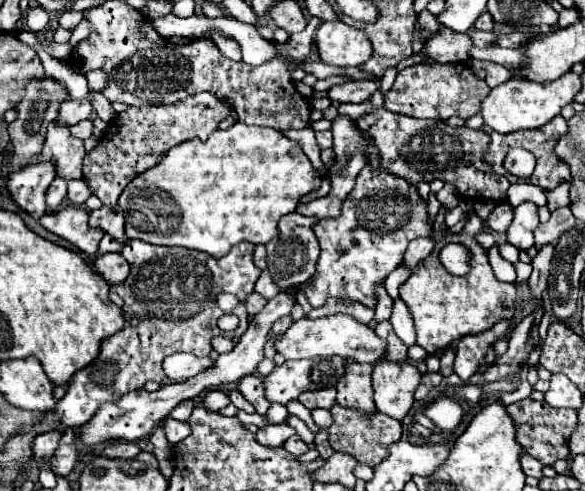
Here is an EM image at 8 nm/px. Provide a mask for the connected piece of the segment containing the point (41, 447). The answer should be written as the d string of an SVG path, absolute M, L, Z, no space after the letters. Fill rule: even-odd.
M51 431L37 435L35 441L33 441L33 451L35 451L35 459L51 459L53 457L53 451L55 451L55 445L59 443L61 439L61 433L59 431Z

